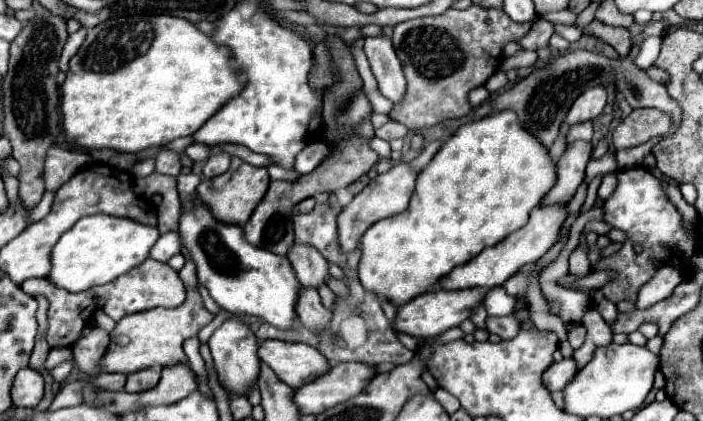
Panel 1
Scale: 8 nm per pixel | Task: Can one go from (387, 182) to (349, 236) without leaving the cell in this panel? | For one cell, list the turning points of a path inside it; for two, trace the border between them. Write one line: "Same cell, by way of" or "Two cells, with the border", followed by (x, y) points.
Same cell, by way of (346, 218)

